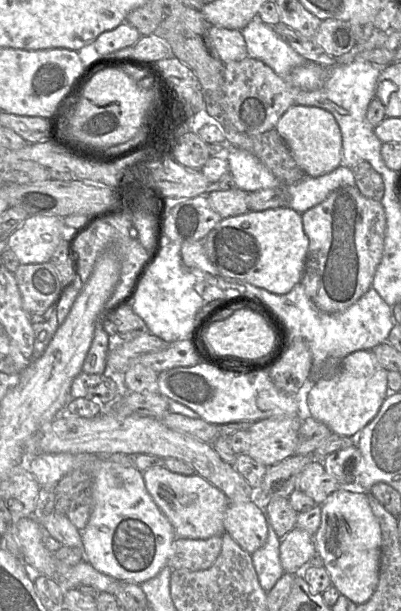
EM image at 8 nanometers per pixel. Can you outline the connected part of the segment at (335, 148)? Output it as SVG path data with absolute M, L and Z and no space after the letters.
M295 104L283 114L276 129L306 175L318 177L341 165L341 130L335 117L329 111L320 107Z

